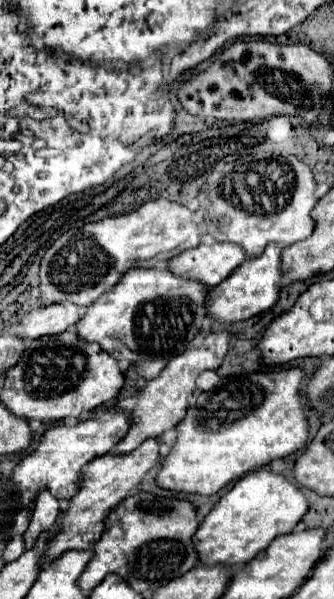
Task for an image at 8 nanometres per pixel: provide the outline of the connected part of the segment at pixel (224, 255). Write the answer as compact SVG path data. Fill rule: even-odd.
M219 242L213 246L201 244L193 250L187 250L175 256L175 260L169 260L169 266L177 276L203 280L203 284L213 288L229 278L231 272L239 268L245 260L247 254L239 244Z

